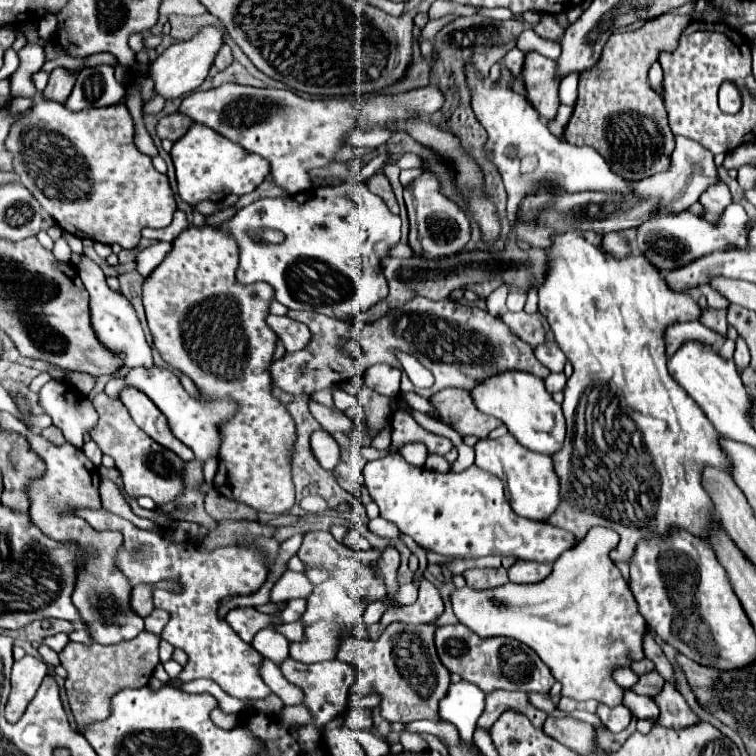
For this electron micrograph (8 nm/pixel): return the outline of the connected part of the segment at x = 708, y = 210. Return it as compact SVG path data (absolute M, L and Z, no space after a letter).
M719 183L719 185L711 185L699 199L699 203L703 205L703 213L705 213L705 219L709 223L717 223L719 221L719 215L725 211L727 205L733 203L731 199L731 191L725 183Z

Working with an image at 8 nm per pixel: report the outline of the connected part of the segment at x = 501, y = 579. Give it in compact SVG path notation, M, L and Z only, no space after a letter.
M499 567L499 569L469 569L463 573L467 587L471 589L491 589L491 587L499 587L505 585L507 579L507 569Z

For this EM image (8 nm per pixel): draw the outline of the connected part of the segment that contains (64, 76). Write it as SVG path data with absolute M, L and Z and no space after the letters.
M59 67L55 71L51 71L51 79L43 91L43 97L45 99L51 99L51 101L57 101L61 105L65 105L67 97L71 95L71 89L73 89L73 83L75 83L75 75L69 73L67 69Z

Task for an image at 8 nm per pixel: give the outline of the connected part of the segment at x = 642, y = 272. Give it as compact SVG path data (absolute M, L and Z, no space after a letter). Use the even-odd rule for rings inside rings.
M595 231L555 233L551 247L545 249L549 271L539 287L539 311L547 317L557 345L573 365L563 401L567 437L563 449L551 455L555 473L559 473L561 503L559 511L555 511L547 523L571 531L575 543L597 525L617 531L621 541L609 553L617 563L631 559L641 537L665 533L673 525L707 539L707 531L715 527L715 509L701 487L701 471L707 465L727 469L729 461L717 443L717 431L711 421L667 371L663 331L671 323L699 319L701 309L697 301L687 291L671 291L665 277L641 251L633 251L623 259L603 251L603 237L605 233ZM607 389L613 393L611 405L615 407L617 419L629 417L633 423L607 423L607 409L613 417Z

